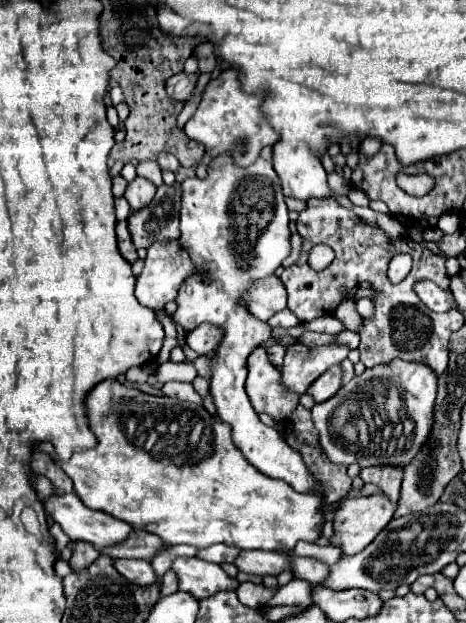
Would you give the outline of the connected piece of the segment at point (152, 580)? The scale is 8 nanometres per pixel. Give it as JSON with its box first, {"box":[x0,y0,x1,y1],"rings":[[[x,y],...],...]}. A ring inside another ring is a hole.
{"box":[113,558,159,586],"rings":[[[121,558],[121,560],[113,560],[113,566],[117,566],[117,572],[137,586],[153,586],[159,582],[151,562],[147,560],[123,560]]]}

